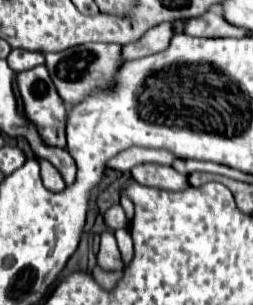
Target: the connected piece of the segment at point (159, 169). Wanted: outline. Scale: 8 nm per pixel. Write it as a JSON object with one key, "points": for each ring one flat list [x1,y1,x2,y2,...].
{"points":[[160,163,136,165,132,169,132,177,146,187,156,187,156,189,166,189,166,191,182,191,190,187,184,175,180,175,170,165,160,165]]}

